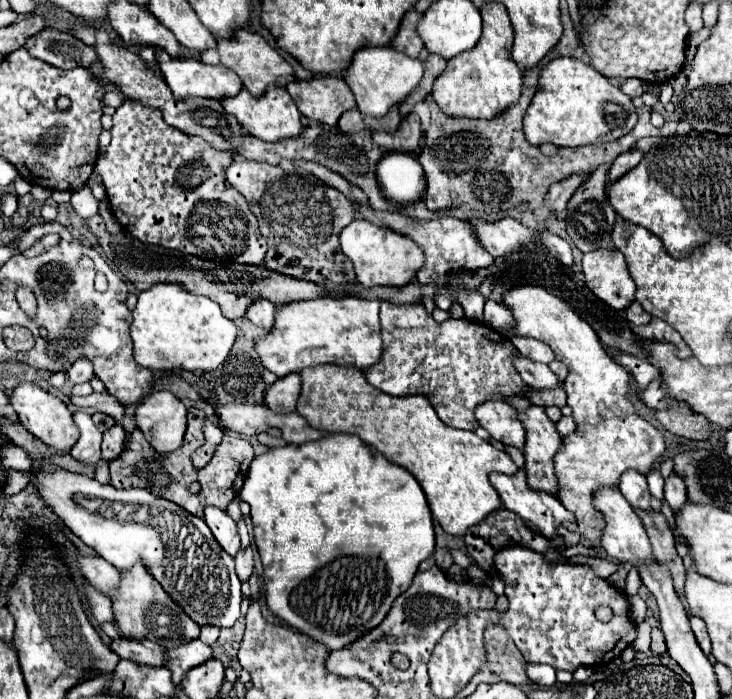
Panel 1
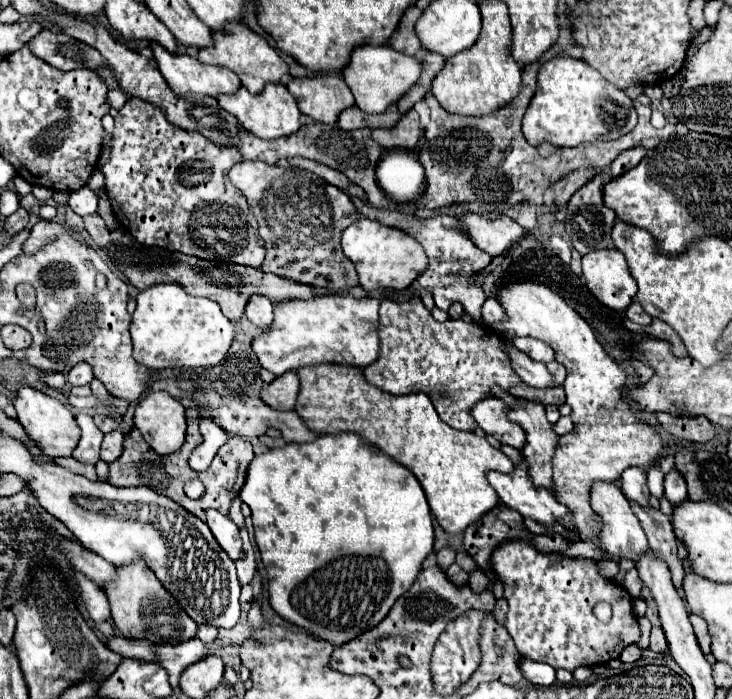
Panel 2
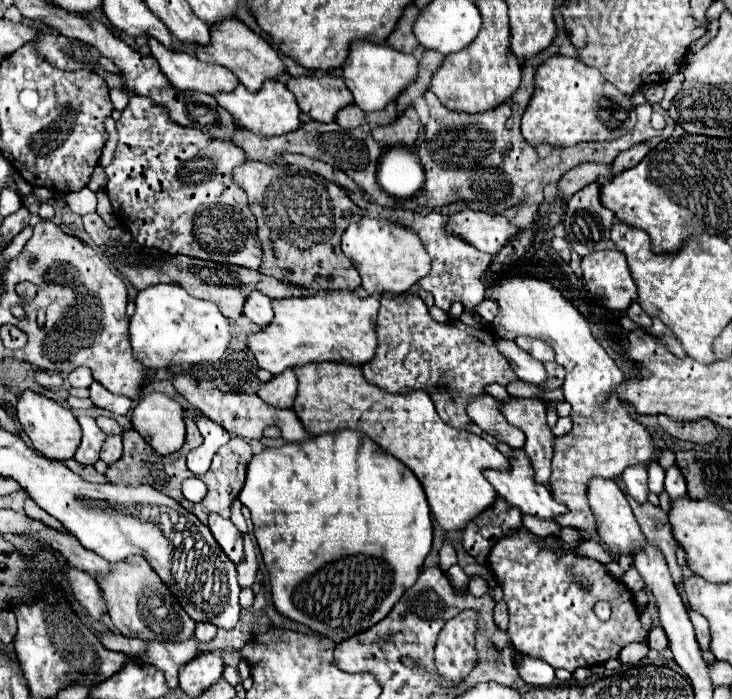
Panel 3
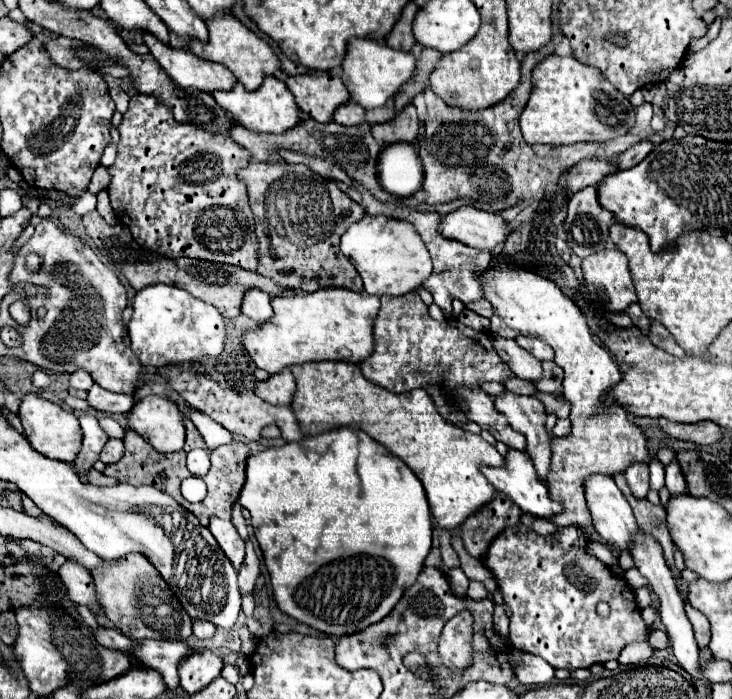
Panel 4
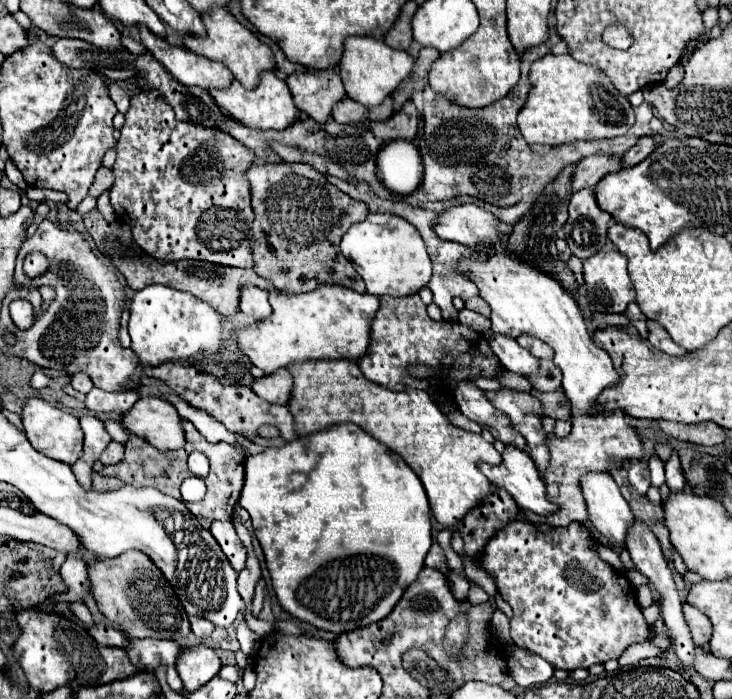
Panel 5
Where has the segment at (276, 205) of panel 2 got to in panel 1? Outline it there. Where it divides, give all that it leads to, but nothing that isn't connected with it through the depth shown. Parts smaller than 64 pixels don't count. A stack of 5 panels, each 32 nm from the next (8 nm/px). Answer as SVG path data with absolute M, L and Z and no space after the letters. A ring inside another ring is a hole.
M236 160L226 178L248 200L252 214L258 218L260 234L268 242L264 268L320 284L328 292L356 282L352 262L342 254L338 242L342 228L356 218L354 204L342 192L304 170L286 172L280 166L248 160Z

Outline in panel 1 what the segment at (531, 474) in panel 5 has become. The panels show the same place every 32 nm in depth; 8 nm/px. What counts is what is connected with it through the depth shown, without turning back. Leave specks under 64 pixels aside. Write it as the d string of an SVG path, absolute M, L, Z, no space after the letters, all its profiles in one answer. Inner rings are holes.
M520 468L520 470L518 470L516 474L512 474L512 476L506 476L506 474L500 474L500 472L492 472L488 478L490 478L490 484L496 488L496 492L498 492L498 496L500 496L500 500L502 500L504 508L516 512L524 522L532 522L532 524L540 530L540 534L546 536L546 538L550 538L550 540L556 538L556 528L558 528L558 524L562 524L562 522L572 522L572 520L574 520L574 516L560 504L560 500L558 500L556 496L552 496L552 494L548 494L548 492L536 492L536 490L532 490L532 488L528 486L526 470L524 470L524 468Z

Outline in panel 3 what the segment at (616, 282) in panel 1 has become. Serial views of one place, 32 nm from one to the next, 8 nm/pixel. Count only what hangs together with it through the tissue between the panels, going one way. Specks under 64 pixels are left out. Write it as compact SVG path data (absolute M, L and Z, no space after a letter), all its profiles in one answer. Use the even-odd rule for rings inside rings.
M600 250L582 258L582 272L588 292L608 310L624 312L636 302L636 286L626 256L620 250Z

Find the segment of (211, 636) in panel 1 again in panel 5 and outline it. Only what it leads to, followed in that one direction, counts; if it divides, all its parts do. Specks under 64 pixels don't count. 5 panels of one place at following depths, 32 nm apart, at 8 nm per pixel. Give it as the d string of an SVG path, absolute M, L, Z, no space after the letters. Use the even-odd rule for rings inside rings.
M192 616L192 618L190 618L190 624L192 624L192 632L194 632L196 636L200 636L200 638L210 636L212 630L214 630L214 624L212 624L210 620L200 618L200 616Z

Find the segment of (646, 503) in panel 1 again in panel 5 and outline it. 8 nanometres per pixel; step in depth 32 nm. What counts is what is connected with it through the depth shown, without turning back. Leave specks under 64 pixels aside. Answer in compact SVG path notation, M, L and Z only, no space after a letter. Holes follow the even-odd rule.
M646 460L634 462L634 464L630 466L628 478L630 478L630 484L632 484L640 494L646 494L646 490L650 488L650 470L648 470L648 462L646 462Z

